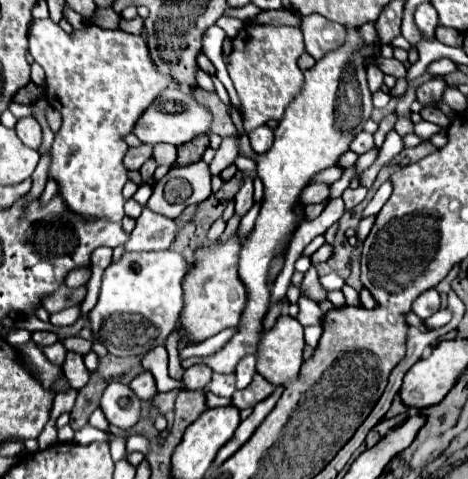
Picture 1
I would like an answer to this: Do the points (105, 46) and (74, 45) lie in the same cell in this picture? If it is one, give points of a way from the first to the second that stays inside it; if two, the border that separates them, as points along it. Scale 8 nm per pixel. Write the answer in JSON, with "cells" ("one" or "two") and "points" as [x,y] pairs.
{"cells":"one","points":[[98,56]]}

